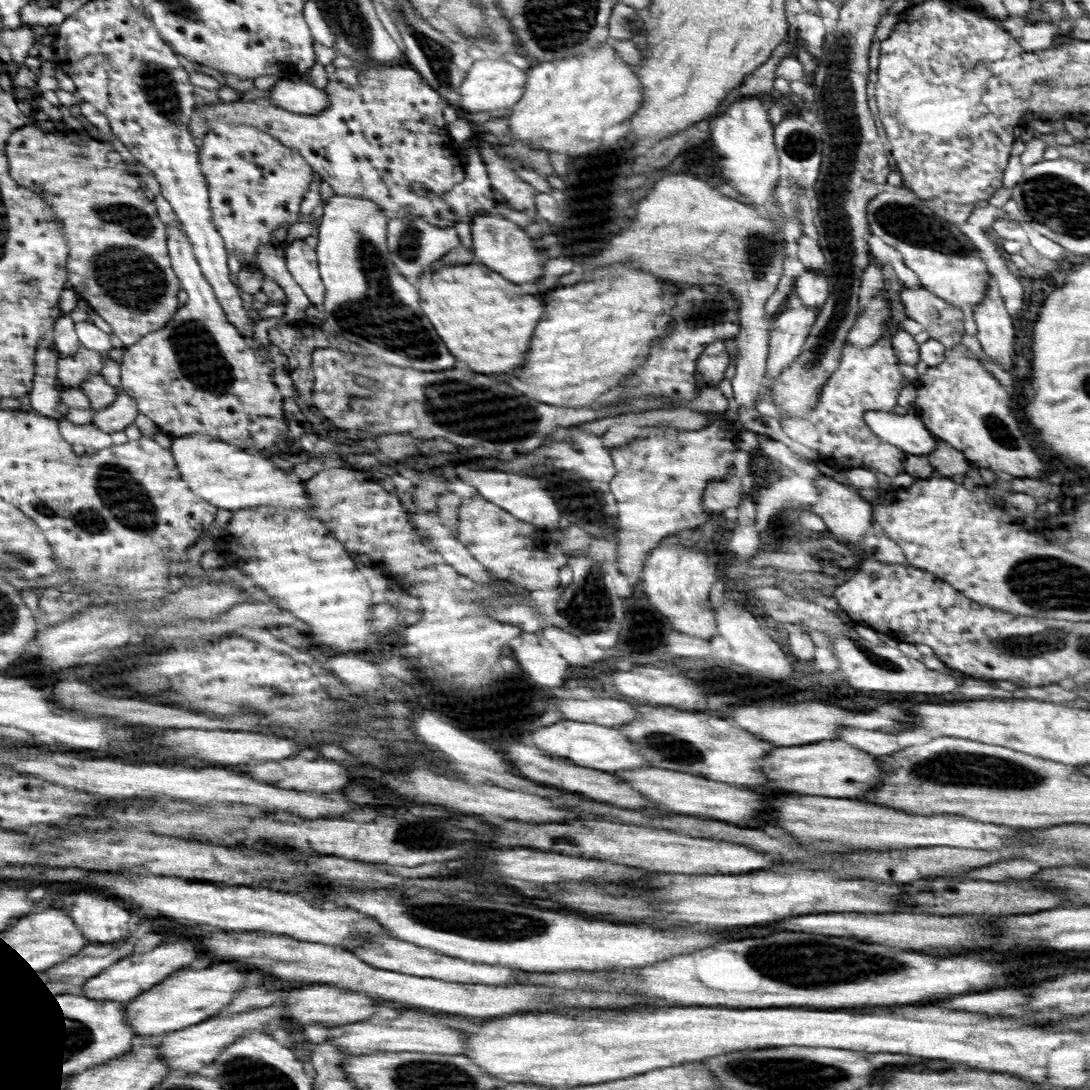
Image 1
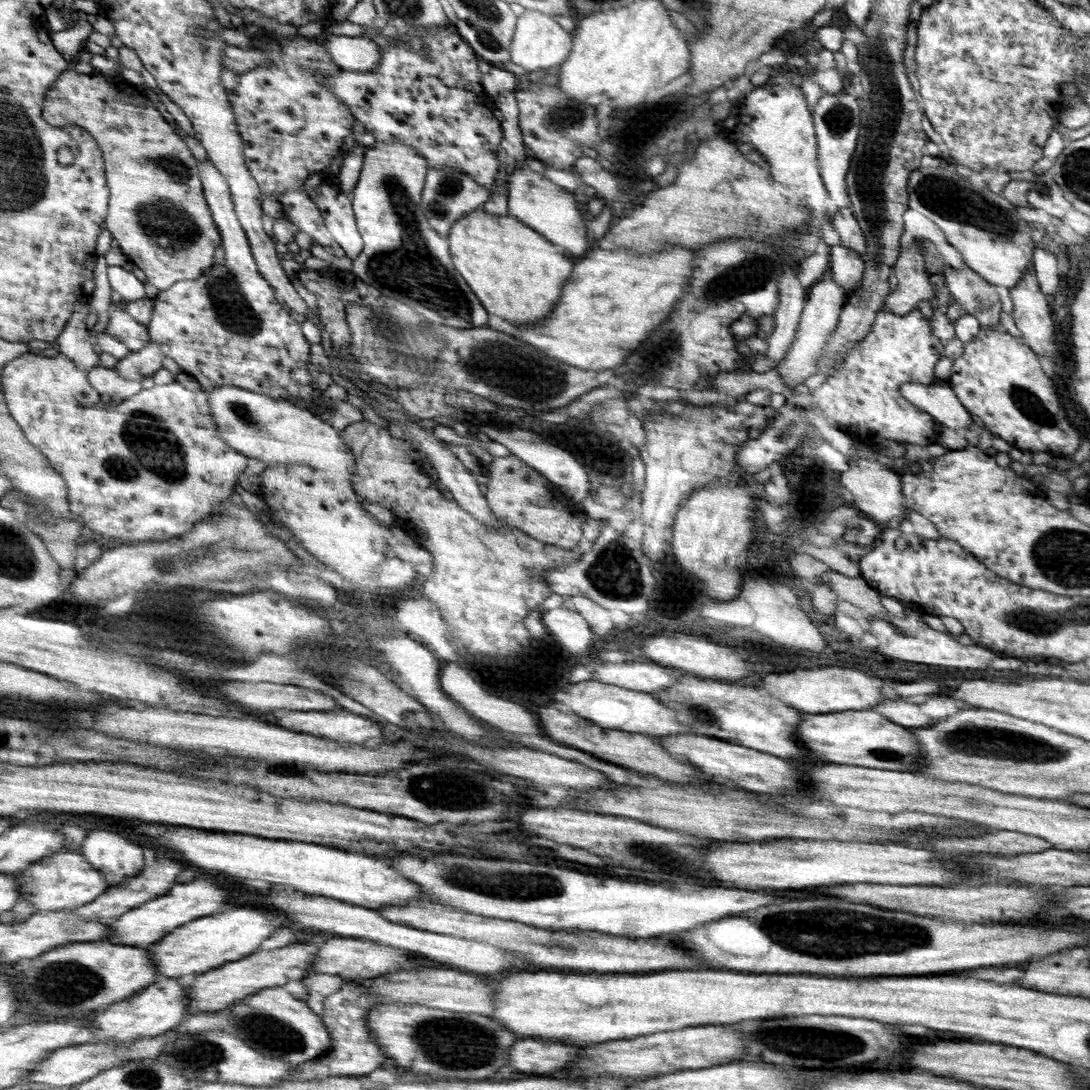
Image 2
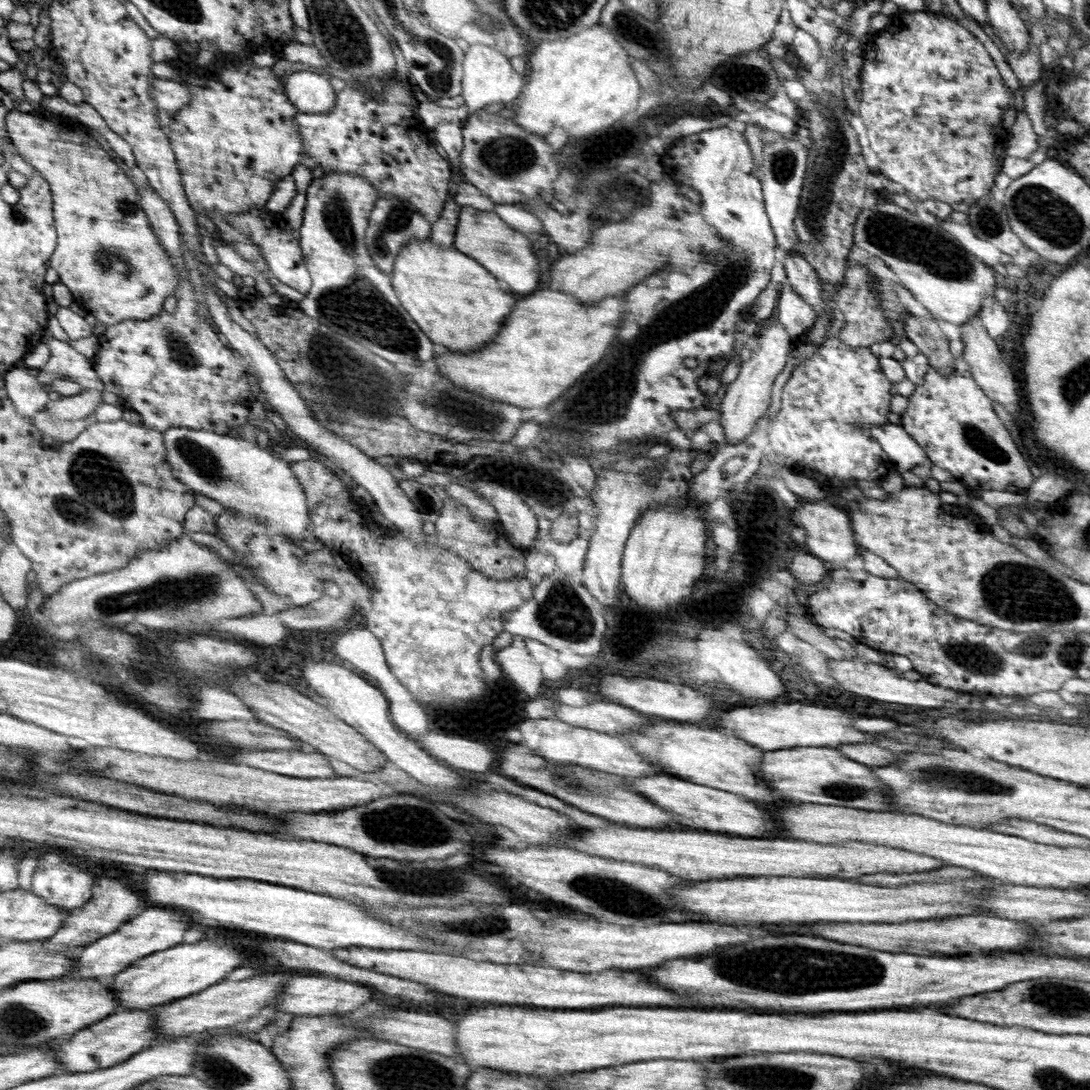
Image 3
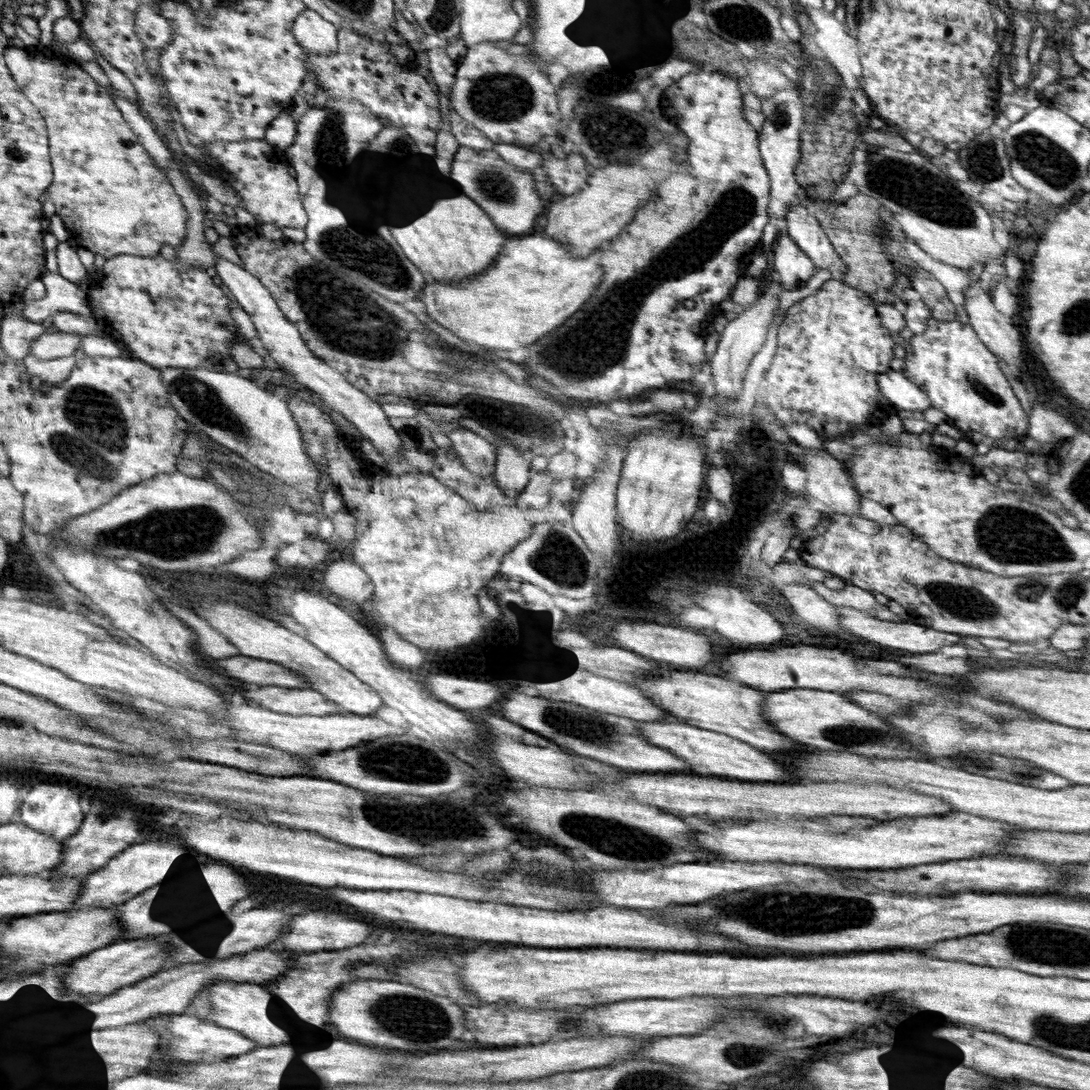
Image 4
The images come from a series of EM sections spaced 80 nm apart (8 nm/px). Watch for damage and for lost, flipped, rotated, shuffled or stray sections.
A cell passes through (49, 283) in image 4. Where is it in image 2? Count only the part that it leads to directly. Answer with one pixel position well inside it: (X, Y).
(135, 335)

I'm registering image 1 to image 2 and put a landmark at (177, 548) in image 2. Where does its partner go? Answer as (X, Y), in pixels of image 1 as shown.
(152, 600)

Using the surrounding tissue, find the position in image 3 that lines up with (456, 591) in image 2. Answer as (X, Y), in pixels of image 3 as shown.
(403, 628)

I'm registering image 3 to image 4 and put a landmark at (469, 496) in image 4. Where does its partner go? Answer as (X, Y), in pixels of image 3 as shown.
(476, 556)

